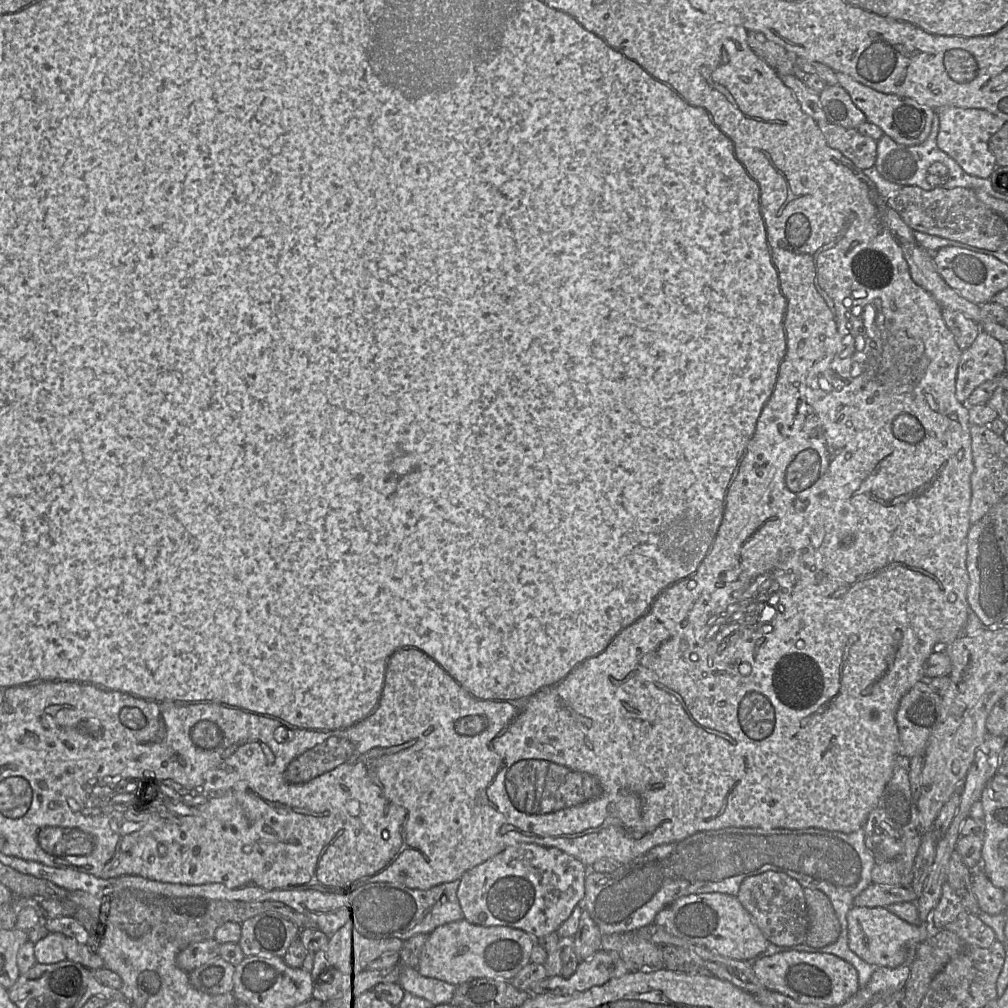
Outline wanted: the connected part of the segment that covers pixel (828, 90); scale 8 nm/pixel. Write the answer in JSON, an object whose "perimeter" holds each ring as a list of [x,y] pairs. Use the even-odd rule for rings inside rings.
{"perimeter":[[[839,84],[826,85],[819,94],[820,105],[830,123],[844,128],[857,128],[867,121],[864,113],[853,103],[847,91]]]}

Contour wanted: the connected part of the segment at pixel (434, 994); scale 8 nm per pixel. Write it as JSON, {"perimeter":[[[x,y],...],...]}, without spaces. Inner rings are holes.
{"perimeter":[[[408,966],[401,967],[398,983],[405,991],[422,997],[433,1005],[449,1004],[456,989],[453,984],[425,977],[417,969]]]}

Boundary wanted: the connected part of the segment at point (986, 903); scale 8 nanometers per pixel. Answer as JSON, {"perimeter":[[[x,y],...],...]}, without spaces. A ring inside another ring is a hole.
{"perimeter":[[[982,866],[971,868],[972,890],[981,911],[997,915],[1005,911],[1004,890],[995,887]]]}

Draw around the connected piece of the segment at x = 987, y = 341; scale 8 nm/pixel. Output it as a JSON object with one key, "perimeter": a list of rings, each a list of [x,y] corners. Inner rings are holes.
{"perimeter":[[[980,331],[972,345],[961,353],[956,377],[957,399],[966,404],[979,385],[1007,374],[1005,362],[1001,342],[987,332]]]}

